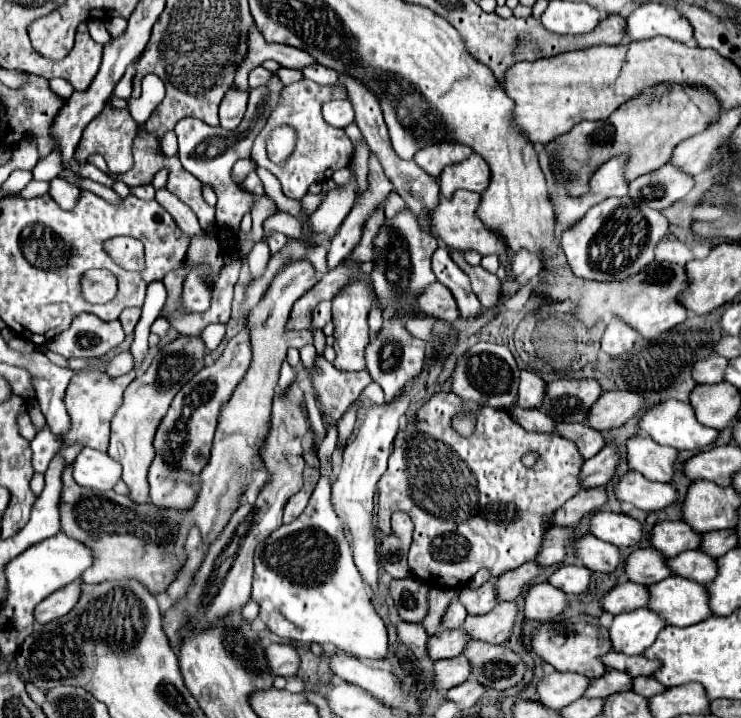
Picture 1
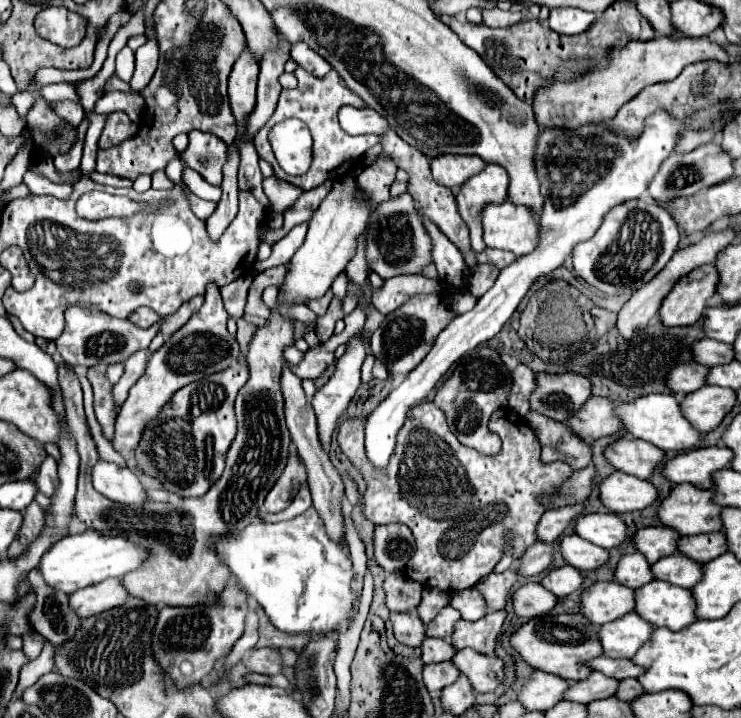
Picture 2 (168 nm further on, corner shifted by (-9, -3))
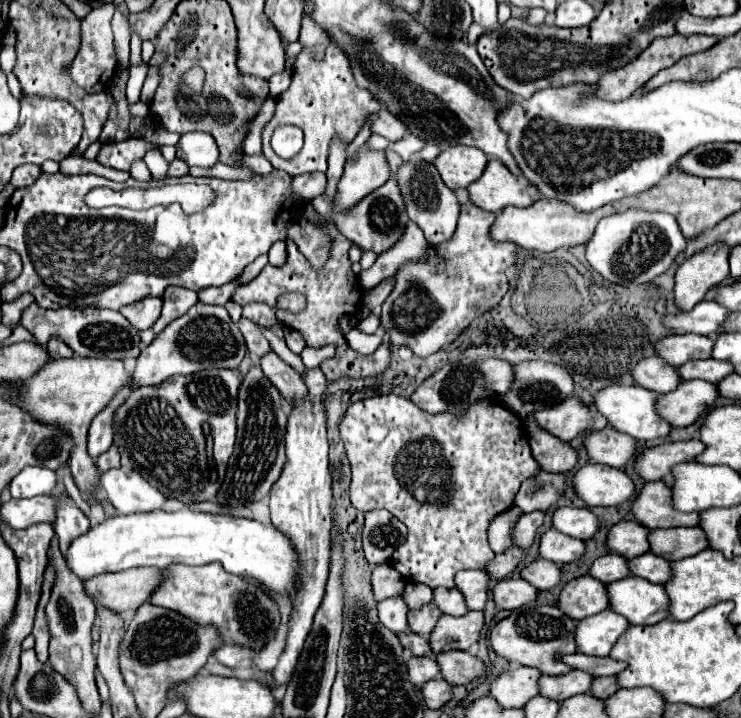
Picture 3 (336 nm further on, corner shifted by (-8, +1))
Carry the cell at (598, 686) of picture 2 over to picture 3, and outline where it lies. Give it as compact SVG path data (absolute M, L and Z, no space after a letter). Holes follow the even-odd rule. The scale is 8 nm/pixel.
M571 670L561 676L541 676L539 678L539 694L549 700L561 702L569 696L589 692L591 680L593 680L593 676L583 670Z

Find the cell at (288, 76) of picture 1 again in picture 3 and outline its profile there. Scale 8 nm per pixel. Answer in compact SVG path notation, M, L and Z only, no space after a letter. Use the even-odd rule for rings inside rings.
M281 72L281 74L275 74L269 78L269 86L271 86L271 96L277 98L283 90L287 90L291 84L291 76L287 72Z

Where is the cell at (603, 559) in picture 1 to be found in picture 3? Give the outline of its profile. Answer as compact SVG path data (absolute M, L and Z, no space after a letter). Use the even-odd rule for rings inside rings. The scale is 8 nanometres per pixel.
M555 528L547 530L539 540L539 556L555 564L573 562L583 552L585 552L585 544L581 540L571 540L571 536L563 536L561 532L555 532Z

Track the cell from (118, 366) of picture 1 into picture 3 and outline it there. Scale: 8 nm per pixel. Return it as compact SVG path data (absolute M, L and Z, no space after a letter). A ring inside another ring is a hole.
M59 358L51 360L43 366L31 380L21 380L19 394L13 396L21 408L31 412L35 420L43 424L57 424L67 428L75 440L75 452L71 452L71 474L81 490L81 494L89 500L91 506L97 506L99 500L95 496L99 488L99 470L93 458L87 454L87 430L91 420L113 400L113 396L131 384L131 374L125 370L123 360L109 360L109 358Z

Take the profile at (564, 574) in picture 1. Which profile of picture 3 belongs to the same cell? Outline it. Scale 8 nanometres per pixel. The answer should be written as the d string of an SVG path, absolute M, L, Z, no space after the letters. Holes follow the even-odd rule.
M537 558L521 568L521 578L527 580L537 590L551 590L559 582L561 570L557 564L547 562L543 558Z

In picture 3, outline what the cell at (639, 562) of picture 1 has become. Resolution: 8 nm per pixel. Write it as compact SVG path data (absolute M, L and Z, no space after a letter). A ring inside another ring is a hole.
M605 554L601 558L597 558L591 568L589 568L589 576L597 578L603 584L609 584L613 580L621 580L627 578L627 560L623 556L617 554Z

